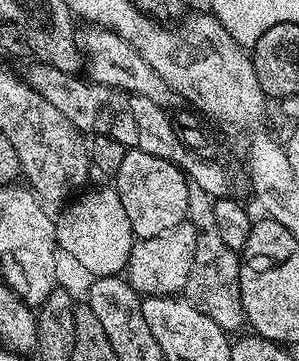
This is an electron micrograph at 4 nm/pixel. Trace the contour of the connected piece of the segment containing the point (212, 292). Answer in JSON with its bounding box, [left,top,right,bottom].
[183,183,244,333]

